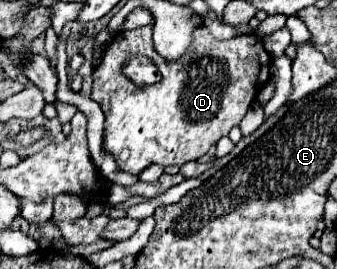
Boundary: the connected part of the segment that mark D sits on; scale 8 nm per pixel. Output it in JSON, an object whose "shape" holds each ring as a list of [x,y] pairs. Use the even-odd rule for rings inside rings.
{"shape":[[[143,26],[135,30],[123,30],[119,32],[111,46],[107,46],[107,54],[103,54],[101,64],[93,72],[93,90],[91,98],[103,106],[105,112],[105,148],[111,150],[111,154],[117,160],[119,170],[139,174],[149,164],[159,166],[181,166],[183,162],[197,160],[203,156],[221,136],[227,136],[231,128],[239,126],[241,118],[245,116],[247,108],[255,102],[255,96],[261,86],[269,80],[269,64],[271,56],[263,48],[263,42],[255,34],[243,34],[231,40],[215,40],[207,30],[201,30],[203,42],[191,44],[191,60],[187,60],[187,54],[179,62],[163,62],[163,58],[153,48],[153,26]],[[143,54],[153,60],[157,70],[161,72],[161,82],[151,86],[137,86],[133,80],[129,80],[123,74],[123,66],[131,56]]]}

